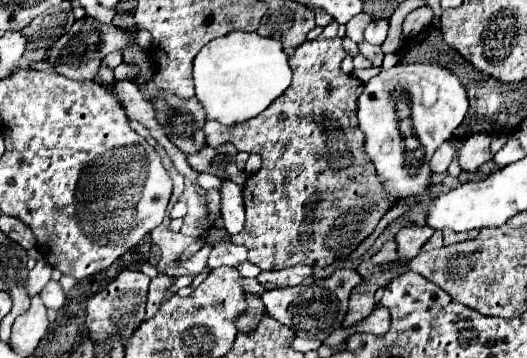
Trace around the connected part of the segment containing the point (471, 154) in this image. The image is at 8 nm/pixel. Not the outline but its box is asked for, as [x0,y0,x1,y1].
[460,133,492,171]

